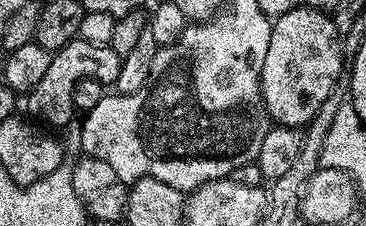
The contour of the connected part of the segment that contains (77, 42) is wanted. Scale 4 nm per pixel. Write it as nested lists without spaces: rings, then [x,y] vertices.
[[[78,37],[70,39],[60,51],[52,54],[49,69],[43,74],[41,81],[37,81],[33,90],[26,92],[28,111],[26,114],[32,120],[51,129],[65,126],[70,121],[71,115],[76,114],[73,105],[73,89],[77,85],[77,81],[96,79],[104,85],[114,85],[117,81],[117,73],[121,73],[122,64],[122,58],[117,53],[113,53],[113,49],[109,45],[102,47]]]

